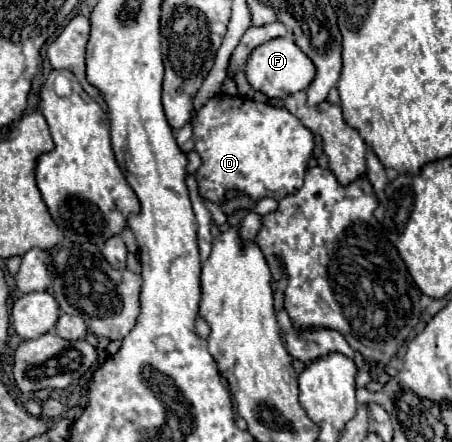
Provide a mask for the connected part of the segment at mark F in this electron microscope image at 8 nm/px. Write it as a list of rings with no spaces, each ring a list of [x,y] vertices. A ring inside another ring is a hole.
[[[278,37],[278,39],[270,39],[270,41],[258,45],[250,53],[250,57],[244,65],[244,75],[256,91],[260,91],[268,97],[286,97],[288,93],[304,91],[312,83],[316,69],[312,65],[312,61],[308,61],[308,57],[304,57],[304,53],[300,49],[296,49],[296,43],[292,43],[286,37]]]

